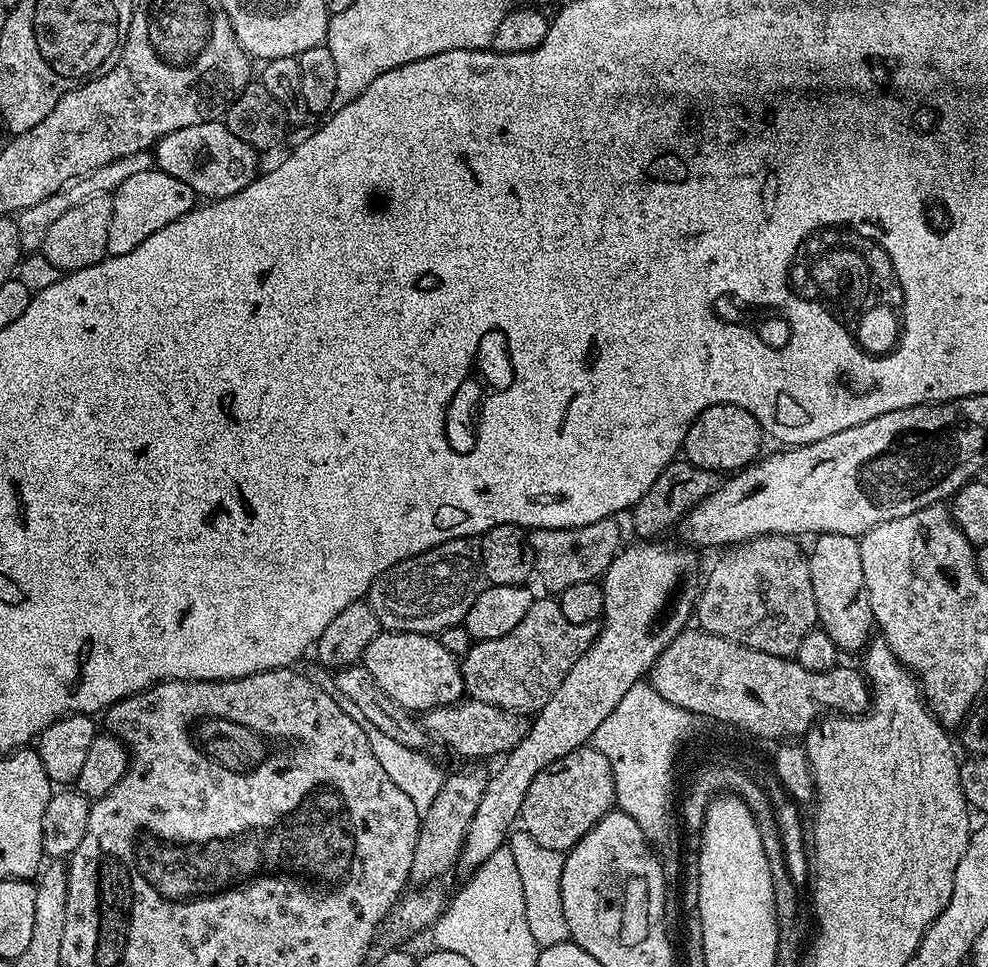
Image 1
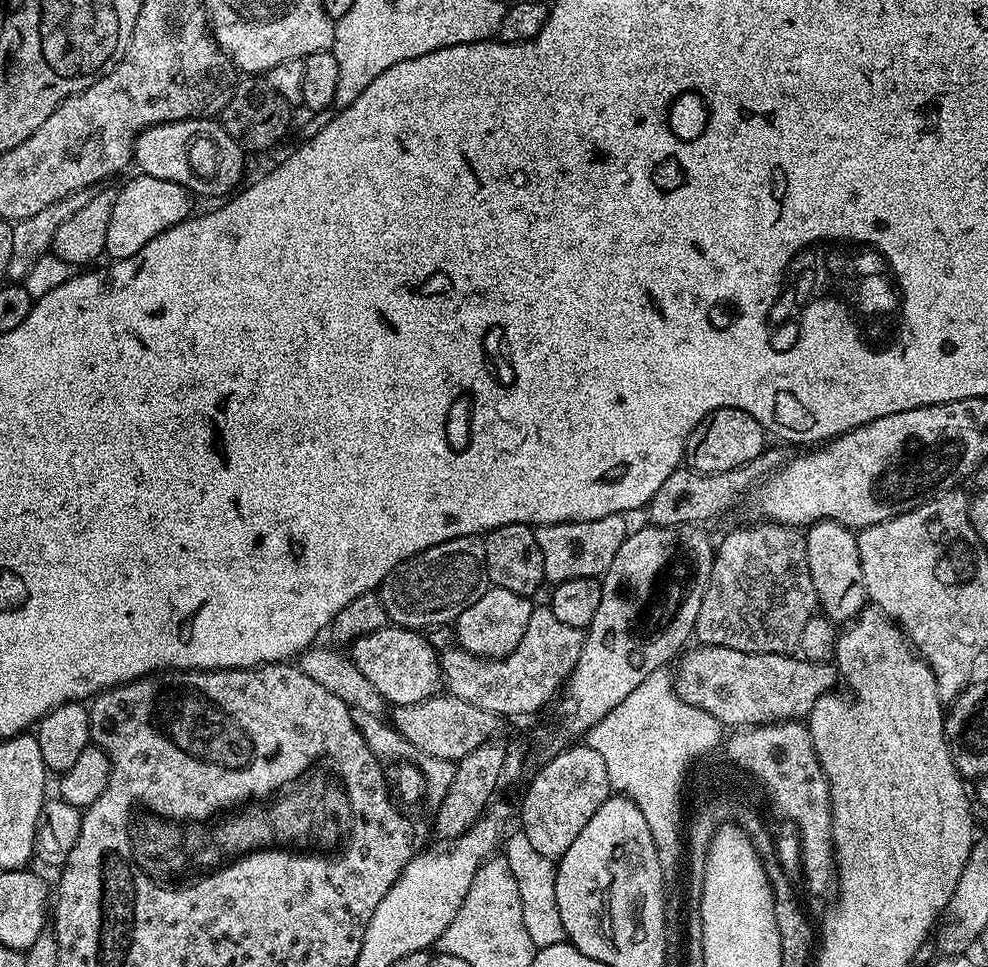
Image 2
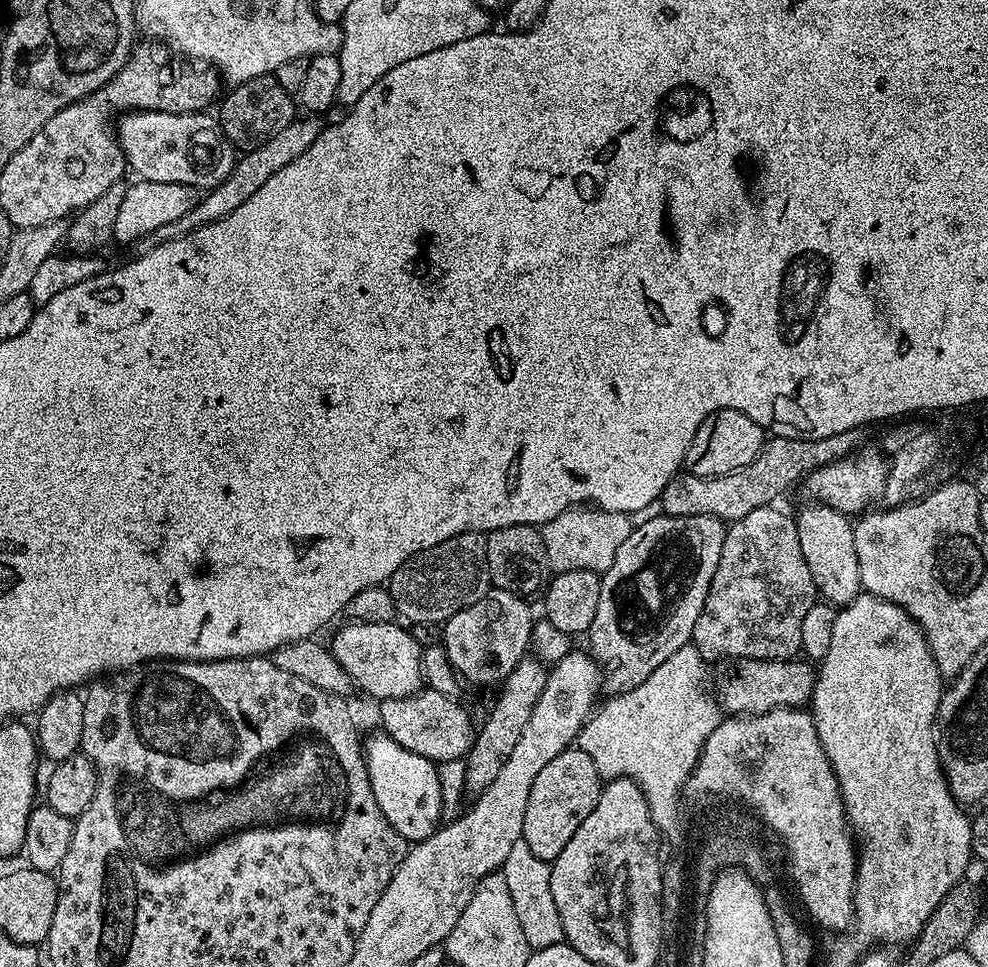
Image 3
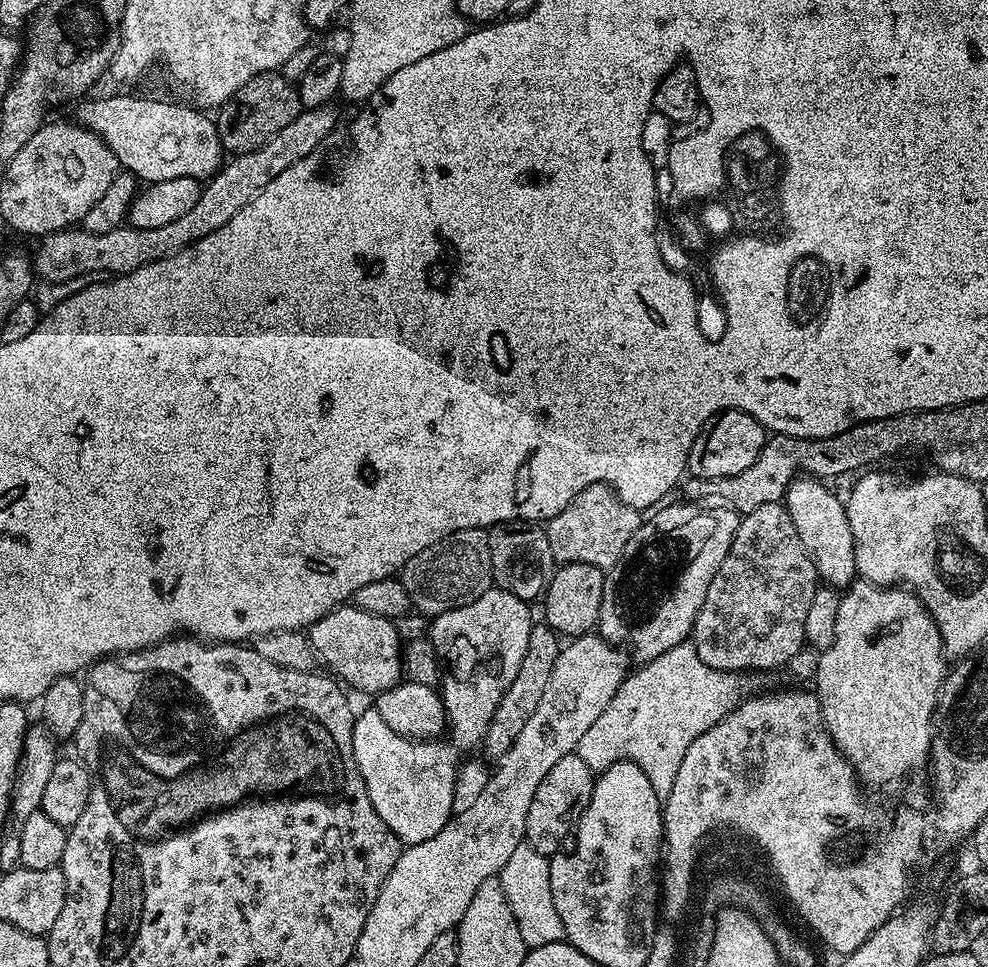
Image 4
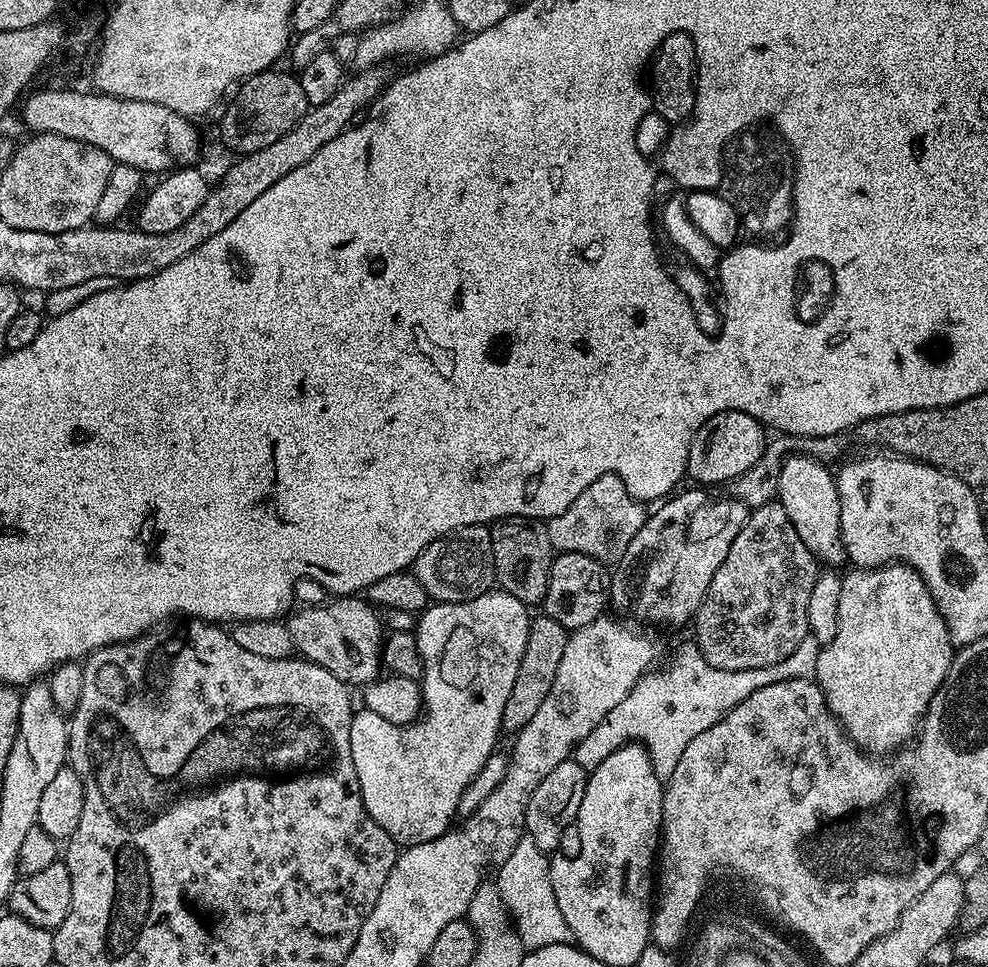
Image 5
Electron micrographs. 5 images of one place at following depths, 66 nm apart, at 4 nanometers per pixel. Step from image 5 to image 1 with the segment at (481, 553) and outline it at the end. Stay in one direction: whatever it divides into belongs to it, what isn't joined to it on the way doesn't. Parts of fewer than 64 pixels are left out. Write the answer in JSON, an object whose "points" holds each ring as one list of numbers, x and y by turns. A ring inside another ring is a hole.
{"points":[[471,539,451,540,439,544,437,548,426,550,417,556,398,562,390,570,386,570,370,586,366,602,374,614,378,614,381,629,393,632,426,632,439,634,448,627,459,625,464,615,474,606,478,594,486,587,480,549]]}

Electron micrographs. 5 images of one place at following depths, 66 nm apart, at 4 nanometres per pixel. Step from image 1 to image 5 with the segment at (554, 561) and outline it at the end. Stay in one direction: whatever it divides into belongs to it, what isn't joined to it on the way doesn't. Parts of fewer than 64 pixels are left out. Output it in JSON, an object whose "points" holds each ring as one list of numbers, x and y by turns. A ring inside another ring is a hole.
{"points":[[614,472,602,474,602,478,594,478,562,514,551,516,548,521,548,533,553,549,557,553,573,552,586,554,601,562,618,562,626,554,626,546,638,530,642,530,646,519,645,505,635,500,626,490,626,482,618,478]]}

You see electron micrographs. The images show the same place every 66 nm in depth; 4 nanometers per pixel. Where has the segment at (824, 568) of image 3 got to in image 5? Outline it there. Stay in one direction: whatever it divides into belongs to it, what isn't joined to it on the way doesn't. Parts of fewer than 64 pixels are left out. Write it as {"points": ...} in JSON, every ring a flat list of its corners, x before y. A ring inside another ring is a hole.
{"points":[[793,454,784,460,778,482,778,503,786,510,786,518,794,522,798,538,806,542,806,550,824,566,840,566,845,563,844,543,842,542,842,520,840,499,836,489,833,469,820,464,814,458]]}

